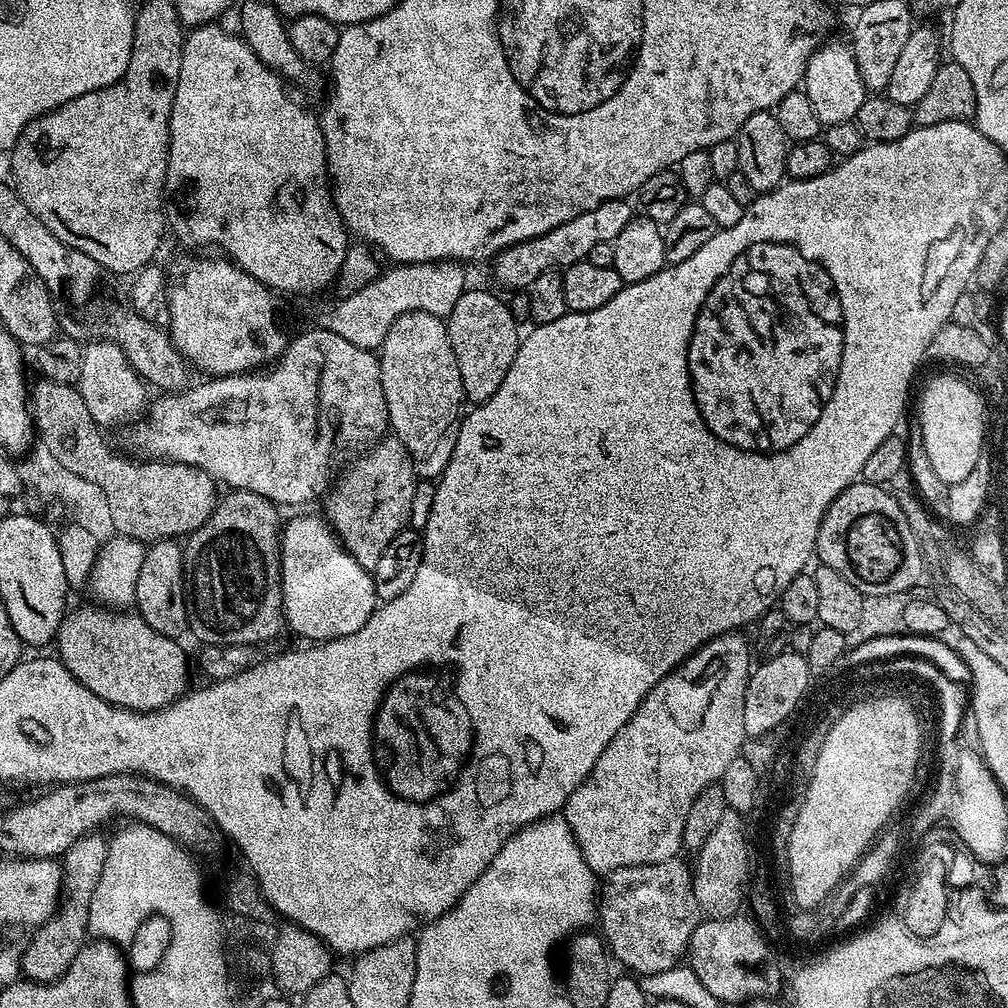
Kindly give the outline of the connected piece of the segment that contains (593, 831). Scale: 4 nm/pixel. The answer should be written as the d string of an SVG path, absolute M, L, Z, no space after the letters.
M734 631L728 632L724 636L714 637L713 640L701 646L693 656L688 656L682 661L666 678L662 678L658 682L658 686L654 686L654 690L650 690L646 694L646 698L638 706L638 710L634 710L634 714L626 722L626 726L622 726L622 730L618 730L618 734L614 734L610 746L606 746L606 750L602 750L602 758L598 758L598 762L594 762L594 770L590 770L590 774L577 786L574 794L570 794L570 798L562 809L562 815L578 842L578 850L582 850L582 858L586 858L586 866L590 866L592 872L607 874L626 866L642 866L643 864L674 860L681 855L680 852L684 848L682 830L686 826L686 814L690 814L690 802L694 802L694 798L698 798L698 794L702 794L702 790L706 790L723 778L726 774L726 766L730 766L730 762L734 762L734 758L741 755L746 739L742 710L746 702L746 686L748 678L752 674L754 659L752 660L753 653L750 651L749 641L747 644L740 636L743 635L739 631Z

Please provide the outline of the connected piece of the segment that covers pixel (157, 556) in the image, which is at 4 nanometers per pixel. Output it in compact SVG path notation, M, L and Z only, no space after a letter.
M176 540L155 541L145 551L142 570L138 570L135 611L158 634L183 637L188 627L188 601L184 574L184 549Z

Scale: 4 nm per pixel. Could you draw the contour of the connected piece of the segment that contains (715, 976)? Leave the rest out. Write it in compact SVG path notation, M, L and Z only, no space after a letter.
M744 914L726 917L724 920L704 918L697 924L688 943L686 964L694 970L694 974L698 974L698 982L702 982L702 986L706 986L706 990L710 990L714 998L723 1000L725 1005L739 1005L751 997L775 998L780 992L780 968L768 947L769 941L758 927L757 921L752 918L747 920Z

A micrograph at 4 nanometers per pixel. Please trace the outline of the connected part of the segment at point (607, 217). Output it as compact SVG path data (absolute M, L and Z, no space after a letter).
M627 199L602 202L602 206L594 206L594 210L586 210L586 214L578 214L578 218L570 218L570 222L562 222L562 226L554 226L554 230L545 236L530 238L526 242L518 242L514 246L504 248L495 257L496 280L505 284L508 290L526 290L538 278L547 272L555 272L574 266L580 260L587 260L594 246L611 244L626 230L626 226L634 218L634 211Z

